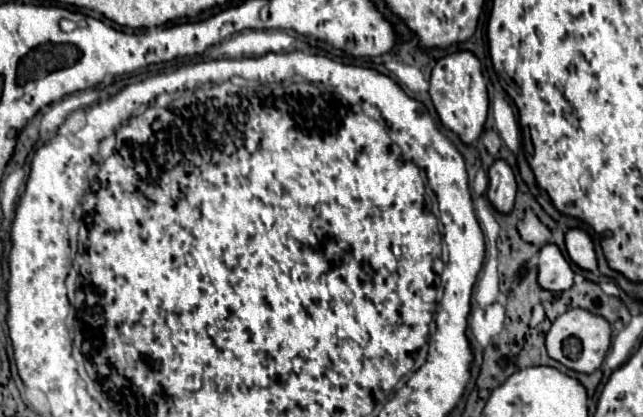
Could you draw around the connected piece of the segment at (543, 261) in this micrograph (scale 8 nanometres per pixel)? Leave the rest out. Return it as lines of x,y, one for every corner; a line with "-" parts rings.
545,245
539,251
539,285
545,291
567,291
573,285
571,265
565,261
557,245

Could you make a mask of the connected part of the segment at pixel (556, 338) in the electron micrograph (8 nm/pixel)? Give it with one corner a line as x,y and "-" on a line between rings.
569,309
563,315
559,315
549,333
547,333
547,353
551,359
559,361
561,365
565,365
571,371
577,373
593,373
601,367
607,349
611,345
611,325
599,317
593,315
585,309

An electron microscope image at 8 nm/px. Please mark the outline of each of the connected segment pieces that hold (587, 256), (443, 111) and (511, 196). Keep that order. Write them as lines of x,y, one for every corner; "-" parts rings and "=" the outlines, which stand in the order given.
581,229
567,231
565,243
567,243
567,253
569,253
571,261
579,269
585,269
585,271
595,271
597,269
593,241
591,241
591,237
585,231
581,231
=
457,51
453,55
439,59
431,73
429,83
431,83
429,95
433,99
433,105
437,109
437,115
443,127
457,133
465,145
475,143
483,131
487,109
489,109
487,87
485,87
485,79
481,75
481,65
477,57
469,51
=
495,161
489,169
489,189
487,189
487,199
499,213
509,213
513,209
515,201
515,175
511,167
505,161

